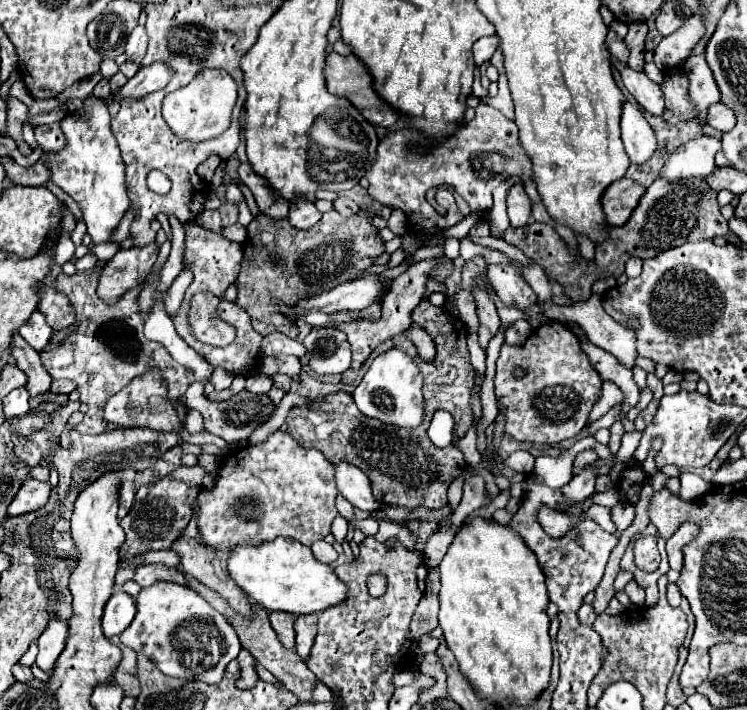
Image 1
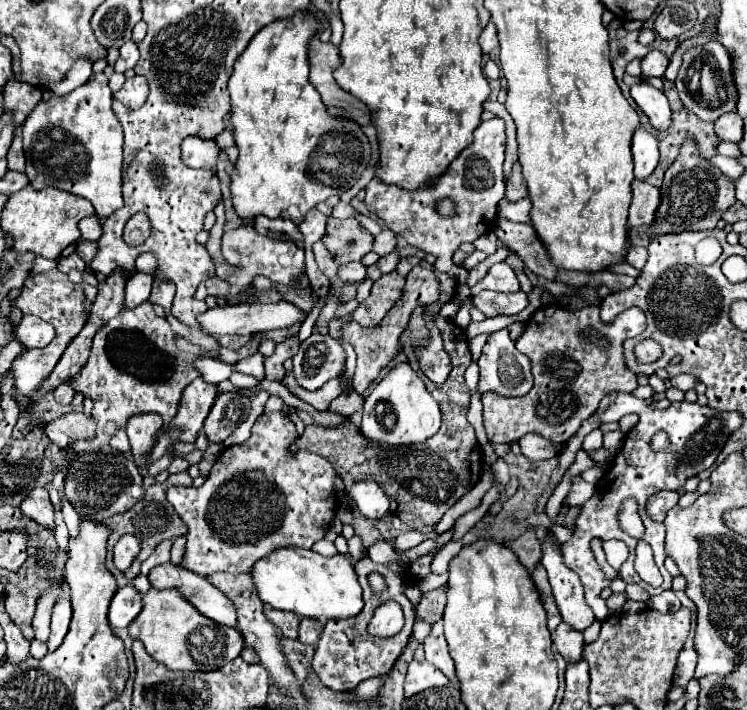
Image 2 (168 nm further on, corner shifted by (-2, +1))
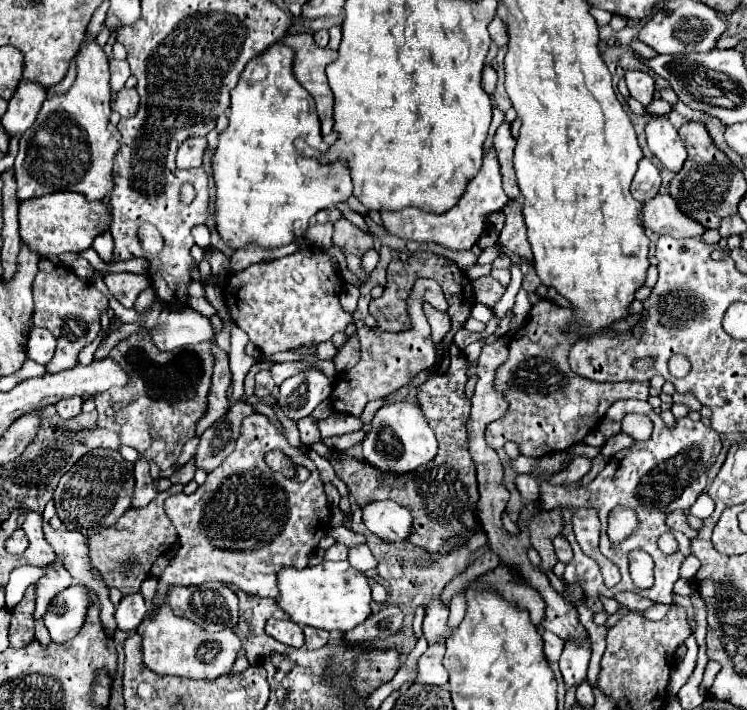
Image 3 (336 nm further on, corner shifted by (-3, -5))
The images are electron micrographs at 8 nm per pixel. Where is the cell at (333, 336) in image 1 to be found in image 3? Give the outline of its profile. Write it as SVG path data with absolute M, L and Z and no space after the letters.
M311 368L287 378L279 386L277 404L289 420L299 422L331 396L331 388L329 378L321 370Z

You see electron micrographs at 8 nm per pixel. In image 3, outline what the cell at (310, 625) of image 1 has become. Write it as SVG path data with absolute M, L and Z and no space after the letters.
M305 626L303 628L303 634L305 634L305 646L309 650L317 650L317 648L323 648L329 640L329 632L325 630L317 630L317 628L309 628Z

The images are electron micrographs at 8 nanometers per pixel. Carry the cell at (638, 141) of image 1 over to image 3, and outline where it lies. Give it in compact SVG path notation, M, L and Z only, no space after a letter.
M643 158L639 162L639 170L637 170L637 174L635 174L633 182L631 182L631 194L633 194L633 198L645 204L647 200L651 200L651 198L657 196L659 188L661 188L659 168L651 160Z

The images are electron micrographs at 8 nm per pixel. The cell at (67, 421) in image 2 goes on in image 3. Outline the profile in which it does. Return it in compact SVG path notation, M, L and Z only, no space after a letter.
M93 428L93 430L83 430L75 436L77 440L85 442L87 448L109 448L109 450L119 450L121 440L119 434L107 428Z

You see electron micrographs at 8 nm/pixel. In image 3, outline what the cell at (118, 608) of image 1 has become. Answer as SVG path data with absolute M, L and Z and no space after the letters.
M141 594L123 596L123 600L119 602L117 612L115 612L117 628L125 630L125 632L137 630L137 626L143 622L145 614L147 614L147 604L145 604Z

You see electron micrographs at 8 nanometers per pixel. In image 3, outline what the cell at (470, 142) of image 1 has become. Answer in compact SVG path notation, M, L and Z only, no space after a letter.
M489 148L483 158L483 168L469 182L463 198L449 212L437 216L437 214L425 214L423 210L417 210L417 208L405 208L401 212L385 212L381 214L381 218L383 218L387 232L399 238L417 240L417 242L435 242L449 250L467 250L487 230L487 214L503 210L507 202L509 198L501 188L501 170L497 162L497 152Z

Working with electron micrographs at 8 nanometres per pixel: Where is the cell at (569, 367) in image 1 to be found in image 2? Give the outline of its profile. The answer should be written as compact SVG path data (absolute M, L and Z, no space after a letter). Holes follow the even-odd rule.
M540 306L534 316L526 322L524 334L516 340L516 348L532 360L534 386L526 396L506 398L496 392L486 392L482 396L484 404L484 428L490 442L516 442L524 434L534 432L548 438L554 444L564 444L578 432L582 422L590 418L600 400L612 392L632 392L638 382L636 374L624 364L622 342L644 332L646 316L640 308L629 308L606 324L600 320L598 306L588 306L578 312L568 312L558 306ZM594 328L606 336L612 344L608 352L582 340L578 334L582 330Z

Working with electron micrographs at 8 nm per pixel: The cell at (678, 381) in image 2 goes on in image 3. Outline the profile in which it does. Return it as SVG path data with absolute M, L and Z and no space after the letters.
M675 392L673 394L673 402L675 404L685 404L691 410L701 410L701 404L699 404L699 400L693 394L679 394L679 392Z

